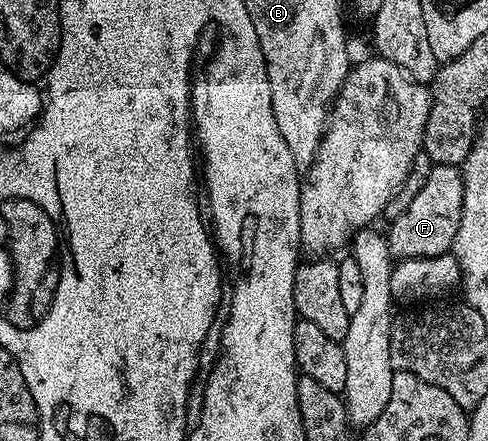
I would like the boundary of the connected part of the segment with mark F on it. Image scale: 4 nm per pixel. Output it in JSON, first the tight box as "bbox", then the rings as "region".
{"bbox":[386,165,464,258],"region":[[[433,165],[422,191],[414,195],[410,207],[402,215],[391,218],[386,238],[393,258],[433,257],[451,250],[458,235],[464,210],[464,174],[455,165]]]}

